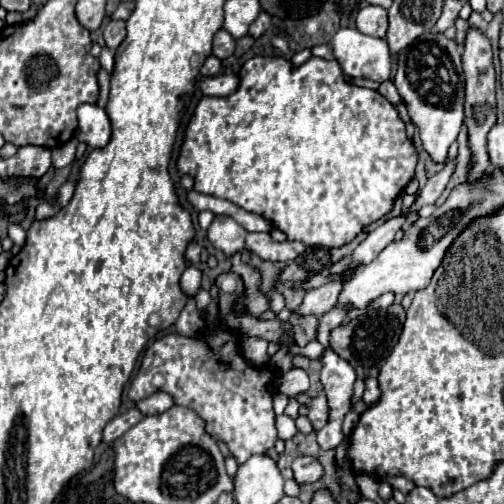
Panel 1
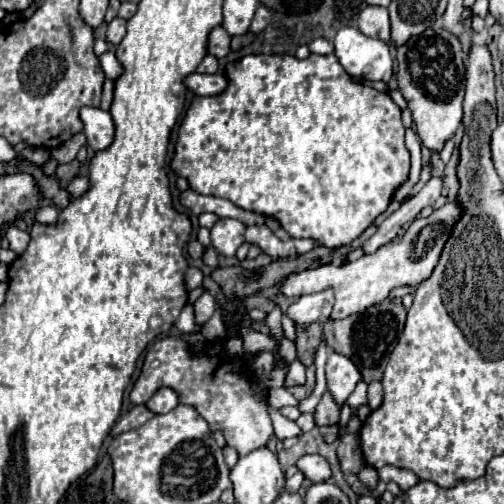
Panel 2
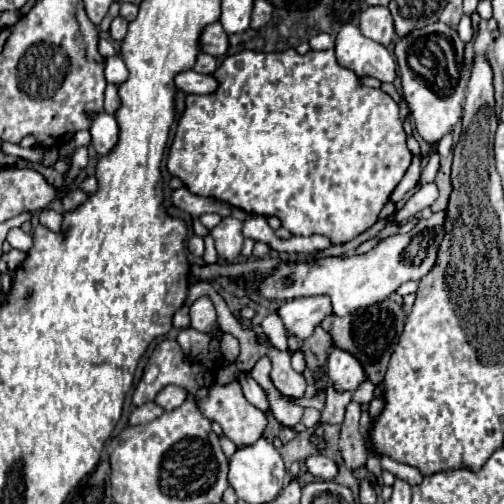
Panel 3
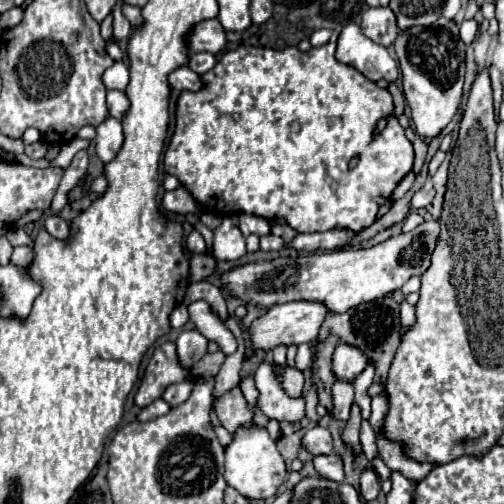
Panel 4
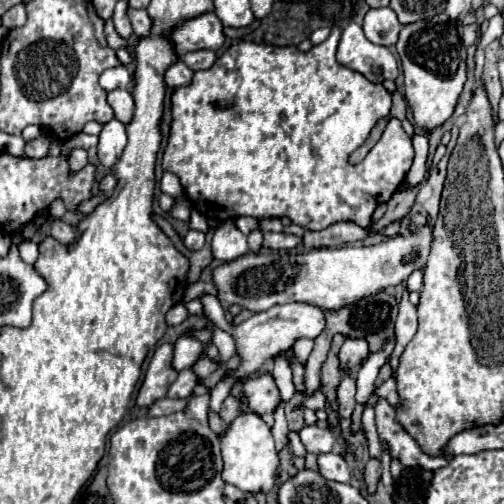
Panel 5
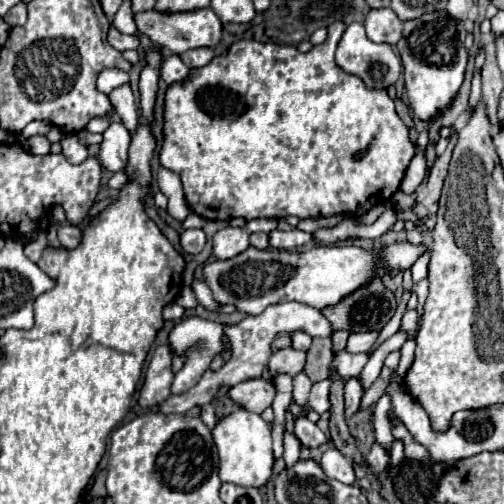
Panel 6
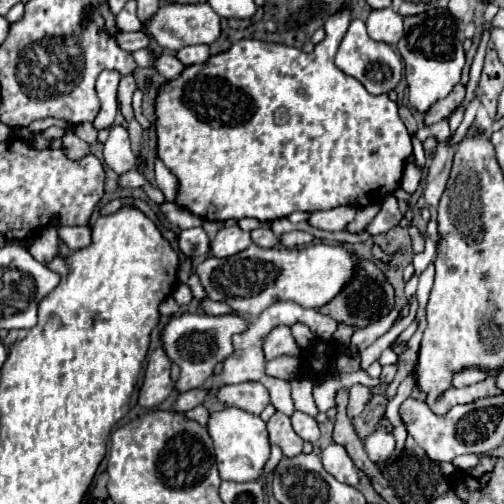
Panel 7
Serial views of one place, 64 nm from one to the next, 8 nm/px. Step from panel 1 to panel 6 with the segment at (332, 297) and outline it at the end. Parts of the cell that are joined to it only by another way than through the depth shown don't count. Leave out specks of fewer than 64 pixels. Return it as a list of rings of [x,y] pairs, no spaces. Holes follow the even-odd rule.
[[[194,278],[194,282],[192,282],[192,290],[194,290],[194,294],[196,294],[196,300],[206,308],[206,310],[216,310],[216,302],[212,300],[212,292],[210,292],[210,288],[202,282],[202,280],[198,280],[198,278]],[[280,302],[280,304],[272,304],[268,306],[262,314],[258,316],[246,316],[242,322],[238,324],[232,324],[232,326],[226,326],[226,336],[230,340],[230,346],[232,346],[232,356],[230,360],[222,366],[222,370],[218,372],[210,372],[208,376],[204,376],[194,388],[190,388],[188,392],[184,394],[178,394],[178,396],[170,396],[162,402],[160,410],[164,414],[170,414],[170,412],[178,412],[178,414],[186,414],[188,410],[196,408],[196,406],[204,406],[204,404],[210,404],[214,392],[218,388],[230,388],[230,386],[236,386],[244,380],[252,380],[252,378],[262,378],[262,372],[270,360],[270,344],[274,340],[274,336],[278,332],[288,332],[292,334],[294,330],[304,330],[308,332],[310,336],[332,336],[332,324],[328,324],[328,320],[322,316],[320,310],[312,308],[312,306],[306,306],[306,304],[300,304],[300,302]]]

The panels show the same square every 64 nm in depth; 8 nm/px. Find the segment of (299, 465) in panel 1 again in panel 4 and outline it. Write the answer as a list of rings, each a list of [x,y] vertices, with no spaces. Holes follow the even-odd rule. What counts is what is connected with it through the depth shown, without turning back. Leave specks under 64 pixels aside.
[[[326,454],[326,456],[314,456],[312,458],[316,472],[322,478],[334,480],[334,482],[344,482],[344,464],[342,458],[336,454]]]

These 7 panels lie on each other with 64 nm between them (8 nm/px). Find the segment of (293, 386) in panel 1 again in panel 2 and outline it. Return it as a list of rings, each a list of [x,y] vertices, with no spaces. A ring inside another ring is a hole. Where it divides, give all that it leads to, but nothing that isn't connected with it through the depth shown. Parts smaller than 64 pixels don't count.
[[[294,360],[290,364],[290,372],[288,372],[288,378],[286,378],[286,384],[288,386],[294,386],[294,384],[304,384],[306,382],[306,376],[304,376],[304,364],[300,360]]]

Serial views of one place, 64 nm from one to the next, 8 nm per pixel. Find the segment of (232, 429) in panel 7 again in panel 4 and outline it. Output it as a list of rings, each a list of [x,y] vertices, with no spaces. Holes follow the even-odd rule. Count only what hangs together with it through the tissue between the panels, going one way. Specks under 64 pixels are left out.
[[[256,422],[248,424],[248,426],[240,426],[232,434],[232,442],[226,446],[224,454],[226,454],[224,480],[228,482],[228,486],[236,488],[246,498],[264,498],[266,500],[266,498],[274,496],[276,490],[280,488],[280,484],[284,482],[286,466],[276,448],[276,442],[270,438],[268,430]]]

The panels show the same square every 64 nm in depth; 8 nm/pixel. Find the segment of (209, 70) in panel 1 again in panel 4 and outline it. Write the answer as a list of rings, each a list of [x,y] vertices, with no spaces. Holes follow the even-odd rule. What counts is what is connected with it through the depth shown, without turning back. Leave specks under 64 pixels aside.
[[[196,52],[196,54],[190,54],[190,58],[188,58],[188,68],[198,74],[212,70],[214,64],[216,64],[216,56],[210,52]]]

